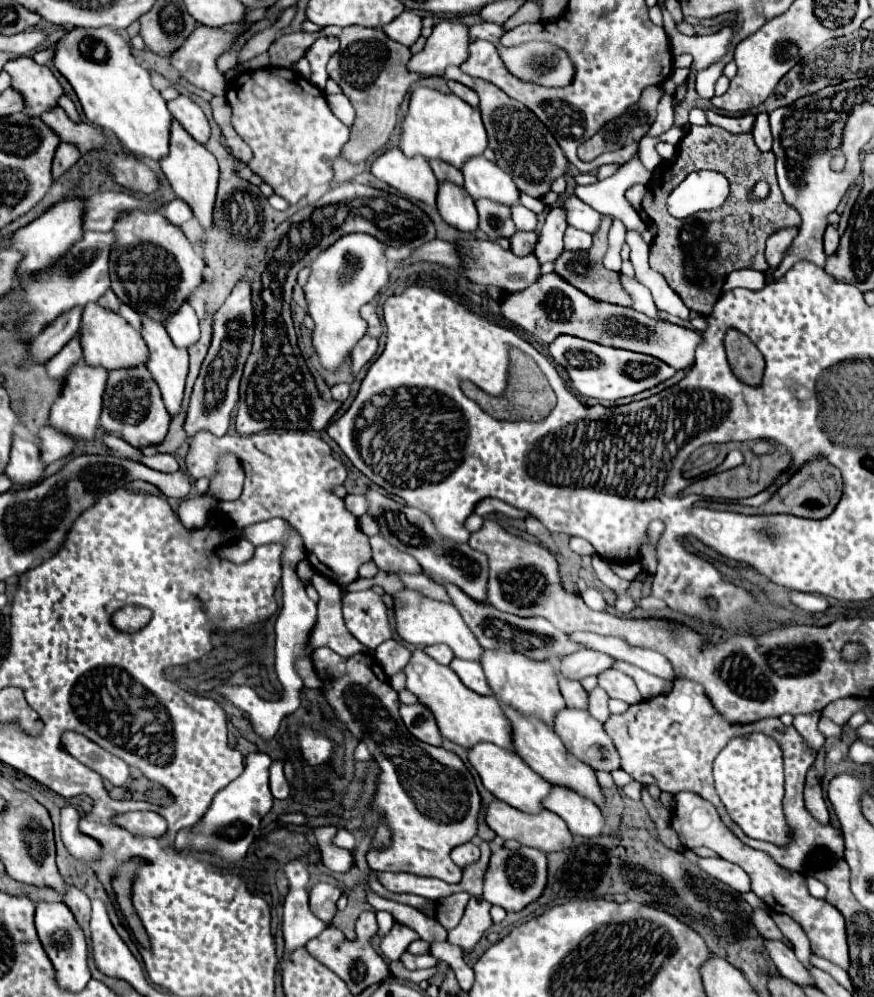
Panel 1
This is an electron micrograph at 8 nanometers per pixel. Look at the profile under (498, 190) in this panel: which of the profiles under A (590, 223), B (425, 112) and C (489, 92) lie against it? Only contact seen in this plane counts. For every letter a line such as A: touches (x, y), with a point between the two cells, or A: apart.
A: apart
B: touches (470, 158)
C: touches (509, 176)

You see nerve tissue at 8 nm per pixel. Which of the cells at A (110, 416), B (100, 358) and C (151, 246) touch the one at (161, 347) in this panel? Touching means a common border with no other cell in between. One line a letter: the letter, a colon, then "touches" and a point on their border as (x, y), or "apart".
A: touches (159, 391)
B: touches (147, 347)
C: touches (153, 320)

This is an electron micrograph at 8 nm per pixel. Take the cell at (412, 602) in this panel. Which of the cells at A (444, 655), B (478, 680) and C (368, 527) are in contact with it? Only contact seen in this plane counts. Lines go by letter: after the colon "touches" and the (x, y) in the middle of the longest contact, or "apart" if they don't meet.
A: touches (443, 644)
B: touches (467, 659)
C: apart

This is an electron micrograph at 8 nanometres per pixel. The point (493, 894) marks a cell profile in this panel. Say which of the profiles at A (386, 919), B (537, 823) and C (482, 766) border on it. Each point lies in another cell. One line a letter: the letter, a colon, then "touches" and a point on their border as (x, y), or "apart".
A: apart
B: touches (534, 848)
C: apart

